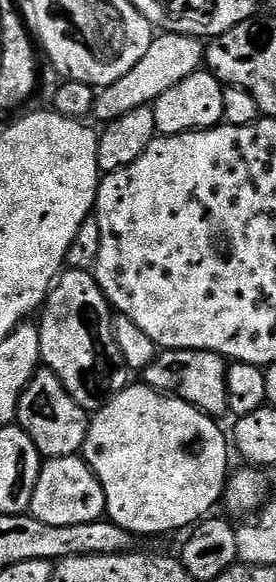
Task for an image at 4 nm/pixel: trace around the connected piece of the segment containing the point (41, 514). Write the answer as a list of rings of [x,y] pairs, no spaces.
[[[70,455],[48,459],[40,466],[30,510],[37,521],[45,521],[45,525],[85,525],[104,518],[106,510],[103,487],[86,459]]]

